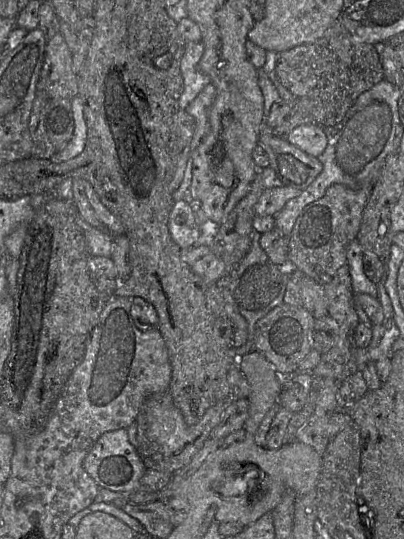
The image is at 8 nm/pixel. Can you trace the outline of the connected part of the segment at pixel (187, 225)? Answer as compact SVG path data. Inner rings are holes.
M188 197L174 202L168 227L173 241L181 249L186 250L197 244L201 237L200 217Z

